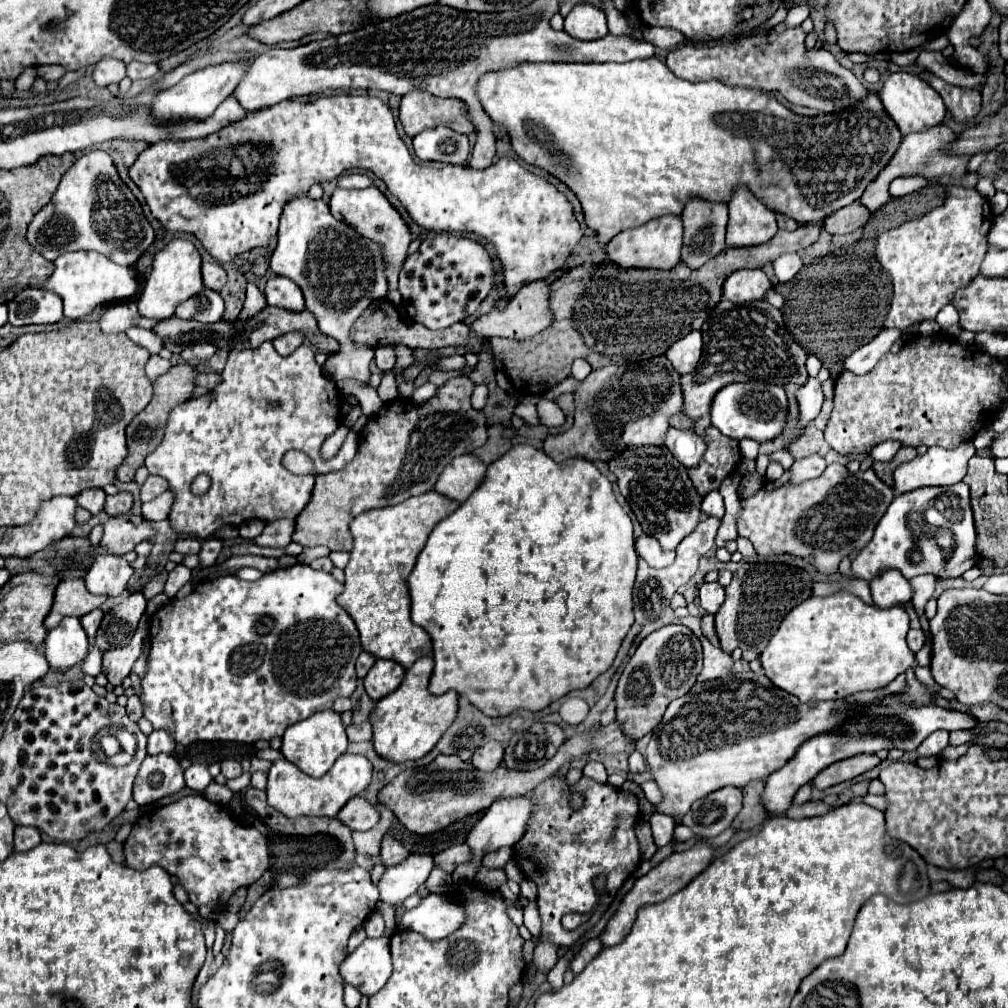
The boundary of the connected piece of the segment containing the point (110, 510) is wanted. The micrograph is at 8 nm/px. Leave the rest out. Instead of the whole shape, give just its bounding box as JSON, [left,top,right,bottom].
[104,493,132,517]

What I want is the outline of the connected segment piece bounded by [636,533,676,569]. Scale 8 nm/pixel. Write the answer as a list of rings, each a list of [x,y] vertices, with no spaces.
[[[646,533],[636,539],[636,551],[638,551],[638,555],[640,555],[648,565],[652,565],[652,567],[656,567],[656,569],[668,567],[668,565],[674,561],[674,557],[676,557],[674,551],[664,551],[664,549],[660,547],[660,543],[658,543],[654,537],[646,535]]]

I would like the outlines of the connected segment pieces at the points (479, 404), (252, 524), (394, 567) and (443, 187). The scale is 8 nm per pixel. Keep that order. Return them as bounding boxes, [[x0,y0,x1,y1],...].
[[472,385,488,409],[240,521,264,539],[338,491,458,701],[128,95,582,299]]

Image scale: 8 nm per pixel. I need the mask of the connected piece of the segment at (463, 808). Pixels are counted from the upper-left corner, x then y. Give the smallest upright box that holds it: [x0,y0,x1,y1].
[378,721,634,835]

